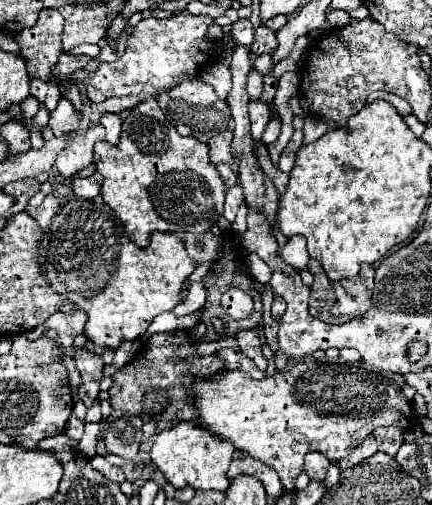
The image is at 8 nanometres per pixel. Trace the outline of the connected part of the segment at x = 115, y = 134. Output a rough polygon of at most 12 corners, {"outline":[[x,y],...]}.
{"outline":[[104,113],[100,123],[106,141],[116,145],[120,137],[118,115]]}

